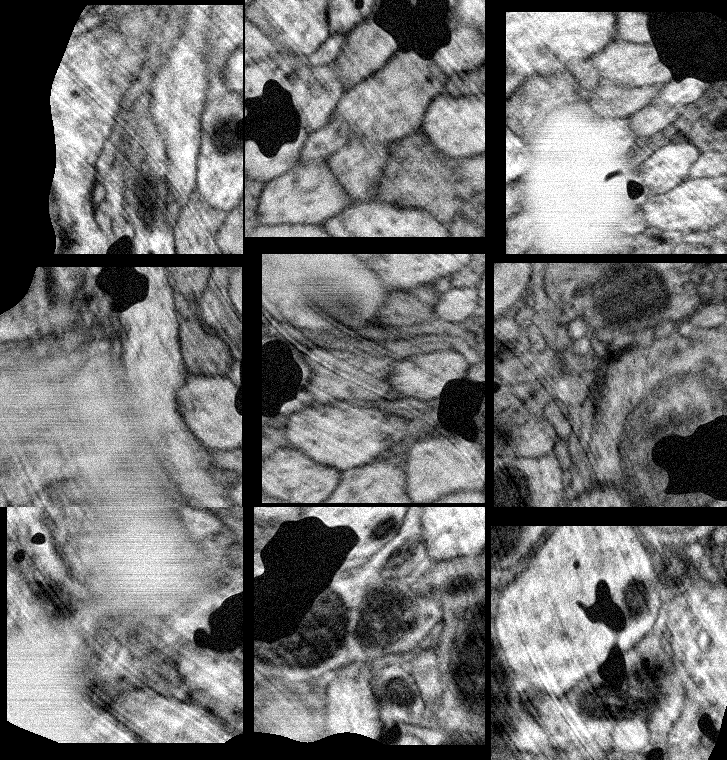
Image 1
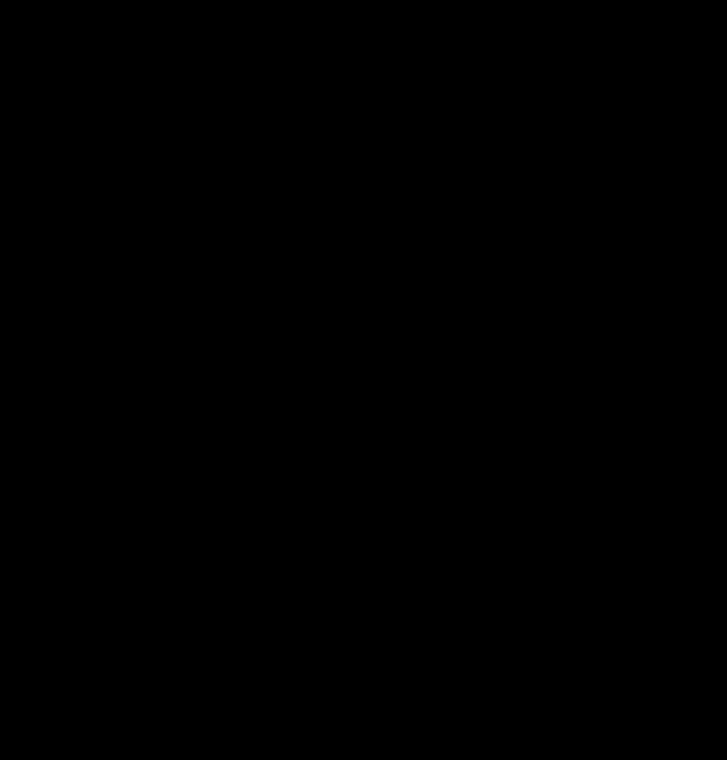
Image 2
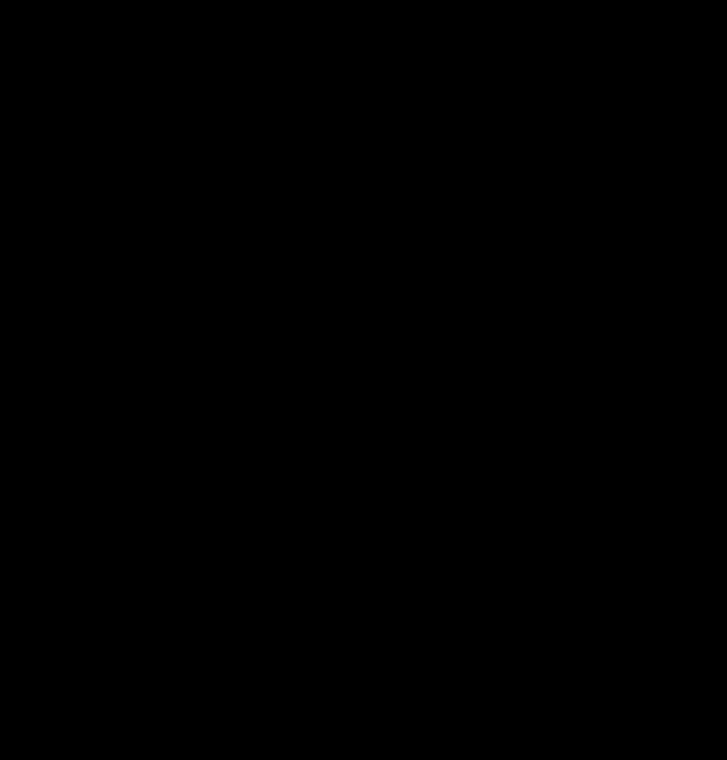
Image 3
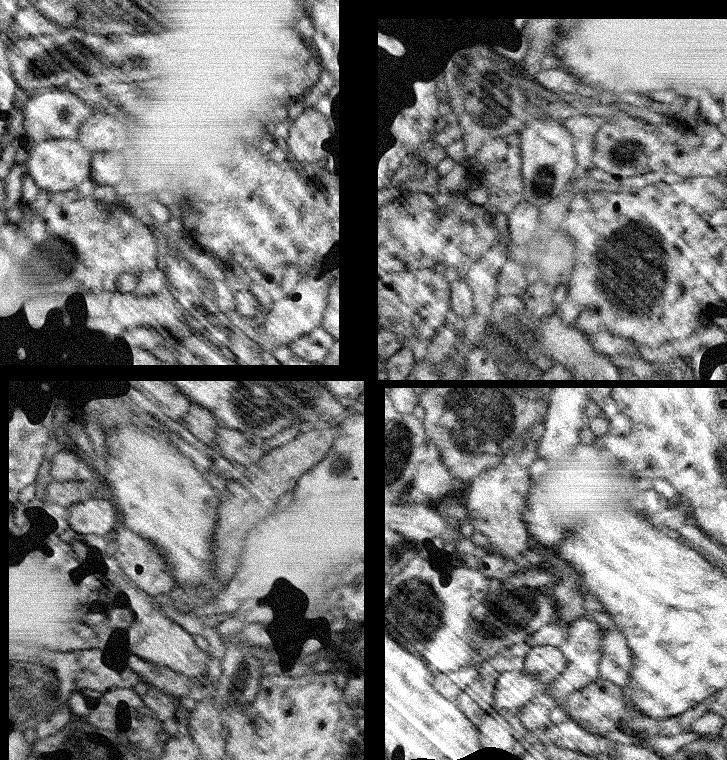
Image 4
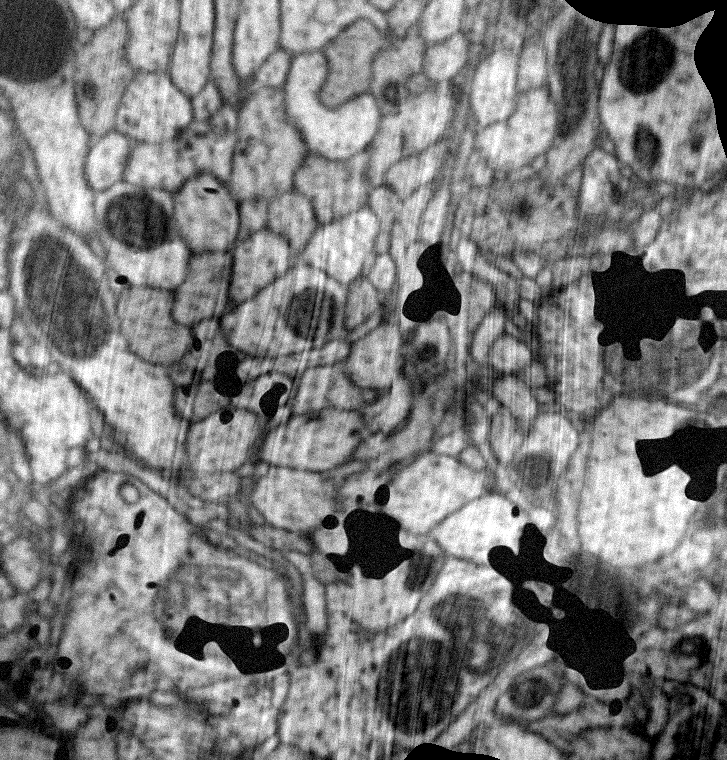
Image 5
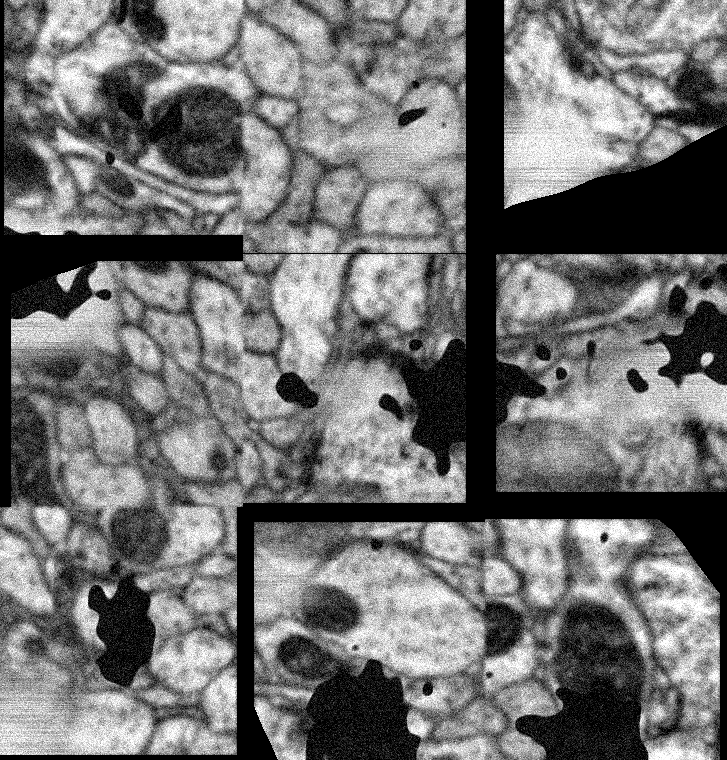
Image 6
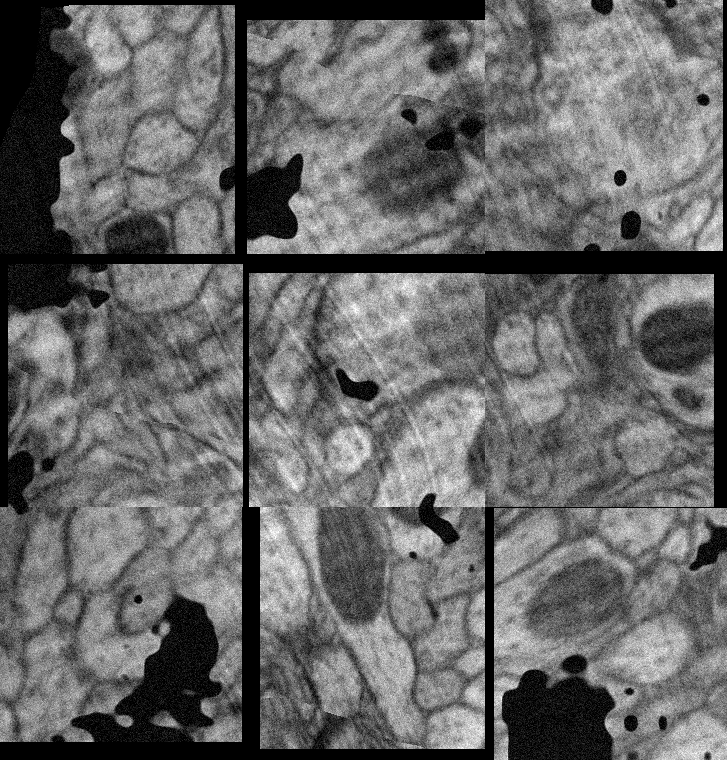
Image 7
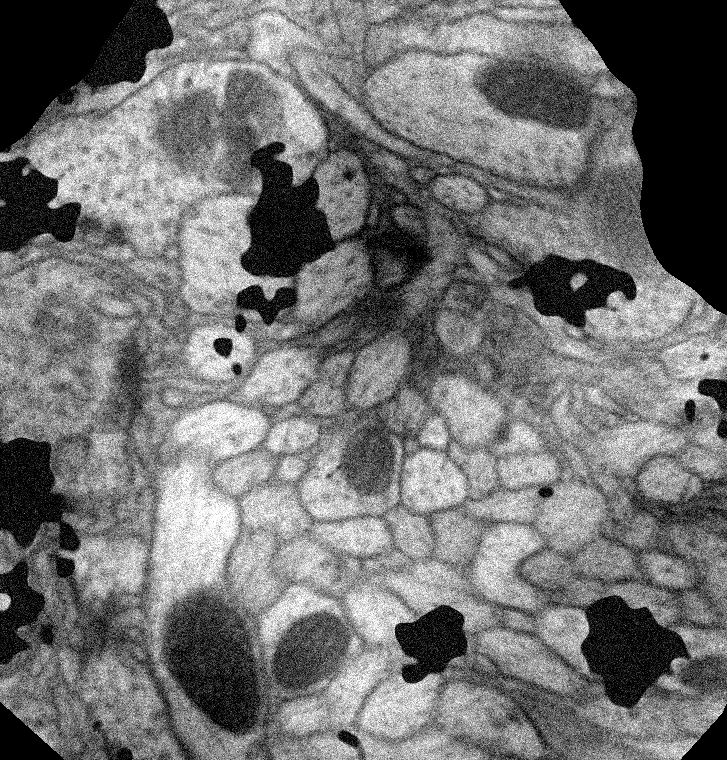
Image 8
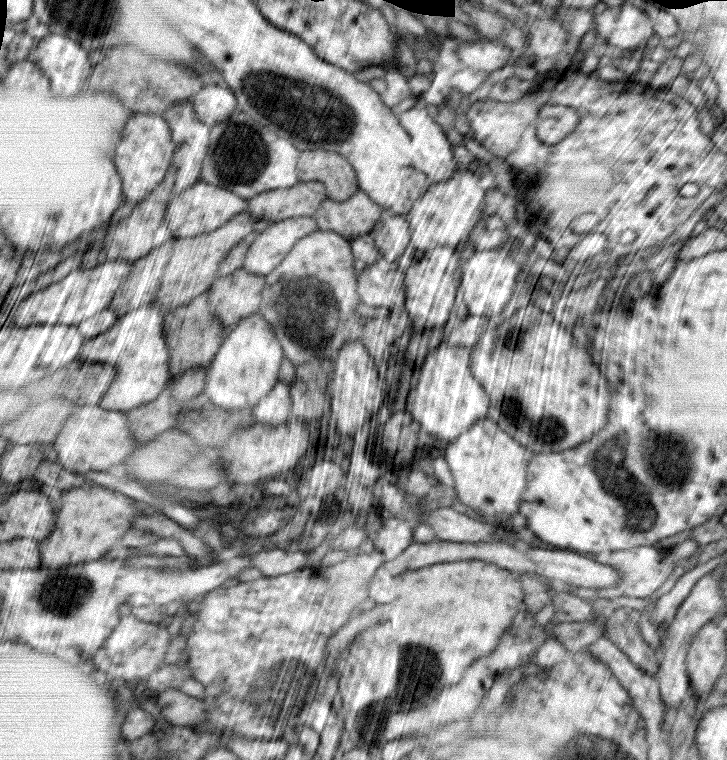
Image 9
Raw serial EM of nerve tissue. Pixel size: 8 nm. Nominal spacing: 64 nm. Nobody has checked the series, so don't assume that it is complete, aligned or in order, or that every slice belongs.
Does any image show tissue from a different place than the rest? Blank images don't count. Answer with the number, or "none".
4

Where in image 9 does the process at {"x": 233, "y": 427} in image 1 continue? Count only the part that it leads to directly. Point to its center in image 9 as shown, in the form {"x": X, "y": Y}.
{"x": 446, "y": 215}

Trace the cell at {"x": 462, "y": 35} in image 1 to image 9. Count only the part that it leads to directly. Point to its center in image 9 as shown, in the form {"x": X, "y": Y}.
{"x": 134, "y": 338}

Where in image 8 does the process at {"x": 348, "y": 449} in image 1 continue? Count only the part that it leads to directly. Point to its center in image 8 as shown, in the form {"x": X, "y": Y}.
{"x": 281, "y": 374}

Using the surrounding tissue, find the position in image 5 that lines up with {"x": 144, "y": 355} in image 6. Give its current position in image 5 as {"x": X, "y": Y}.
{"x": 434, "y": 29}

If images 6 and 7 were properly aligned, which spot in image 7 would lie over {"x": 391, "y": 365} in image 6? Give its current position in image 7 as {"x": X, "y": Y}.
{"x": 327, "y": 741}

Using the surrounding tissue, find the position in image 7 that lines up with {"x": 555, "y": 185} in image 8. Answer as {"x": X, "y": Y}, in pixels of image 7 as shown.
{"x": 434, "y": 393}

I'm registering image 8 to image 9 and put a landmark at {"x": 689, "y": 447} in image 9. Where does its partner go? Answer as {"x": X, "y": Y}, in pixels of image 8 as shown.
{"x": 167, "y": 126}

